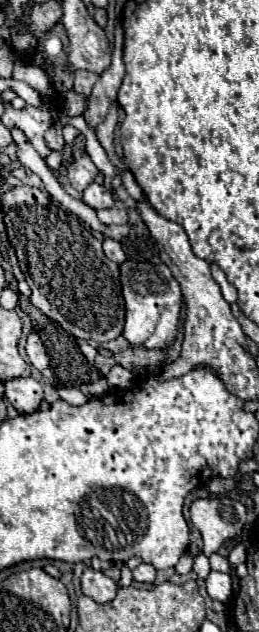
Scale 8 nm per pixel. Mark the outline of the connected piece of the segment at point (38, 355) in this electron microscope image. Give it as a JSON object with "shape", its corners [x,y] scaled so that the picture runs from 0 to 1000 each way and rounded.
{"shape":[[[135,524],[108,532],[108,540],[100,540],[100,562],[108,562],[116,574],[124,574],[147,587],[162,587],[162,584],[193,578],[193,570],[185,560],[174,557],[170,544]]]}

